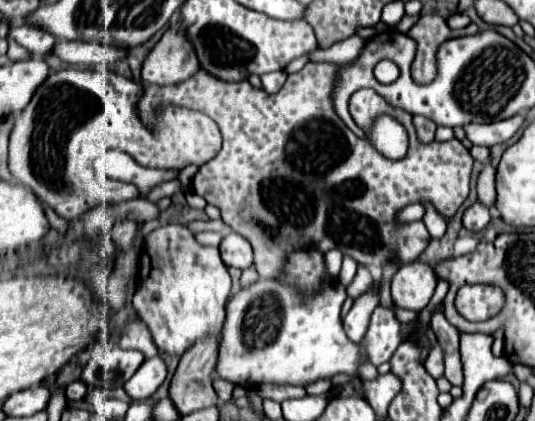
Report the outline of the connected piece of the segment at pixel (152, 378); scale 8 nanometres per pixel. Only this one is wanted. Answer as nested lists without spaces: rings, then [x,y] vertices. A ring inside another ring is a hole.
[[[156,356],[142,362],[142,368],[138,368],[138,372],[124,384],[124,390],[134,402],[146,400],[158,390],[158,386],[164,380],[166,380],[166,364],[162,358]]]

